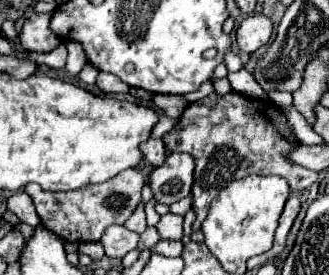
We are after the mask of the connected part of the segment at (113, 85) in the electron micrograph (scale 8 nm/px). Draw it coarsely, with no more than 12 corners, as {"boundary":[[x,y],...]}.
{"boundary":[[99,72],[101,92],[129,92],[129,86],[113,74]]}

